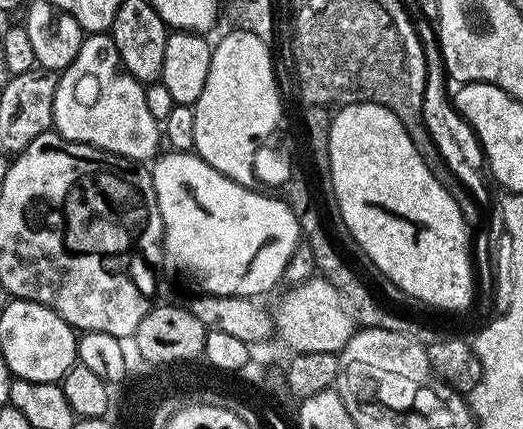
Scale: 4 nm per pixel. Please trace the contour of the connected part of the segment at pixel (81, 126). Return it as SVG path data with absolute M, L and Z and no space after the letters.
M107 32L87 34L72 65L57 78L53 128L66 140L91 144L134 162L153 160L162 145L162 127L149 112L144 93L145 86L124 70L114 39Z

